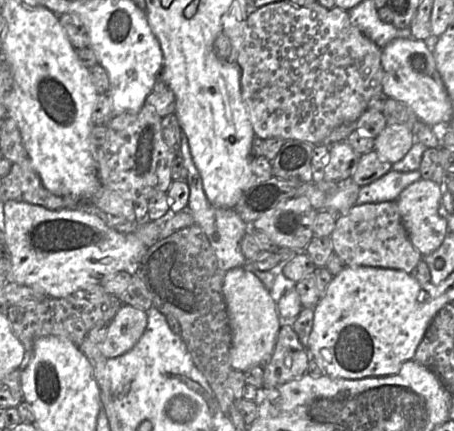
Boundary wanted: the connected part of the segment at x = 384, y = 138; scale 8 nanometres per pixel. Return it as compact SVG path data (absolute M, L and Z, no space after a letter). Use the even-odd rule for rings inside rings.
M388 124L375 137L374 151L387 162L400 161L415 143L415 137L406 124Z

